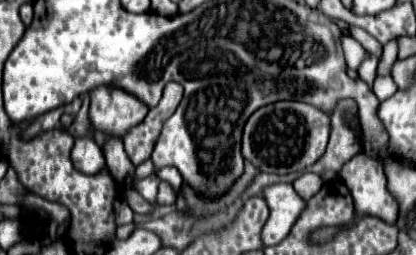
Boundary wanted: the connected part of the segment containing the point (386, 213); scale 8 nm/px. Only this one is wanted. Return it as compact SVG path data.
M358 154L342 166L340 176L360 214L378 216L388 224L396 222L398 202L388 190L388 180L380 162L366 154Z

